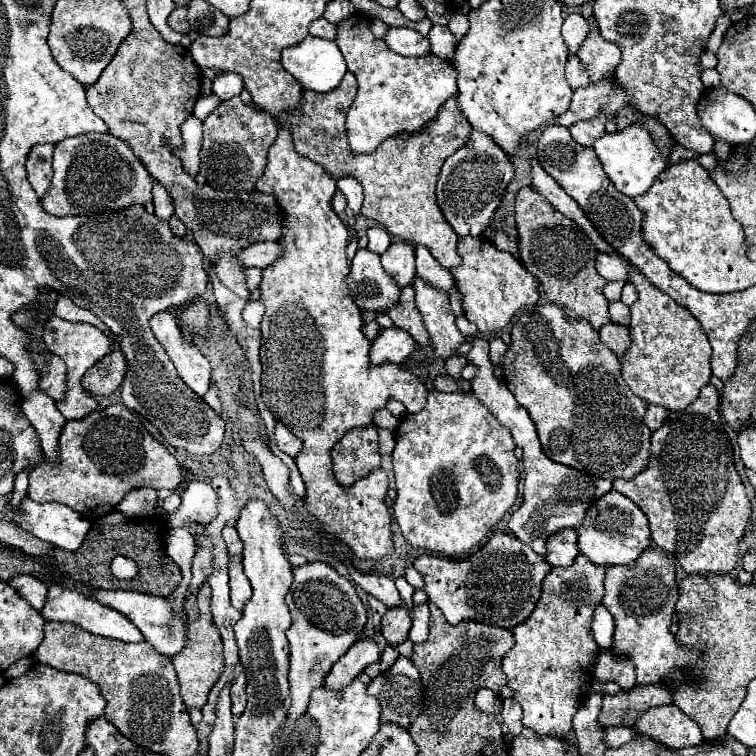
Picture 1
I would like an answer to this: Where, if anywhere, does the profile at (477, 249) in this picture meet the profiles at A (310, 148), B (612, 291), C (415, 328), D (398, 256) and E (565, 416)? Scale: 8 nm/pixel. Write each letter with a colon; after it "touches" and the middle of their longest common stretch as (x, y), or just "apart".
A: touches (459, 255)
B: apart
C: apart
D: apart
E: touches (528, 307)

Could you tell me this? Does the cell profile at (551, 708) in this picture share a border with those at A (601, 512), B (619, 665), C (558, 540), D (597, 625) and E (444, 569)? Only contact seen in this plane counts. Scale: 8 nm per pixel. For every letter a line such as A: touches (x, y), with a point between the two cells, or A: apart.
A: touches (591, 561)
B: touches (595, 664)
C: touches (566, 565)
D: touches (590, 627)
E: touches (537, 600)

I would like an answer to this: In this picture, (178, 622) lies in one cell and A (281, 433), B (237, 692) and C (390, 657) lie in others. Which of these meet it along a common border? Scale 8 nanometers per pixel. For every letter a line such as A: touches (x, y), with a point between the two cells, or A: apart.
A: apart
B: apart
C: apart

